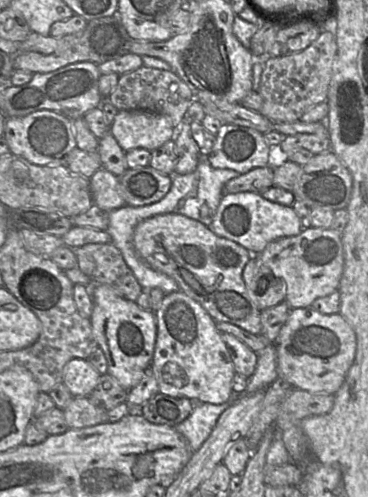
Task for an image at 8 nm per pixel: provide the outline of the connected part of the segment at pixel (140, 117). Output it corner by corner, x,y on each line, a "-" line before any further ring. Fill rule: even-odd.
119,111
109,129
125,152
155,150
168,141
174,141
174,132
175,128
168,117
148,111

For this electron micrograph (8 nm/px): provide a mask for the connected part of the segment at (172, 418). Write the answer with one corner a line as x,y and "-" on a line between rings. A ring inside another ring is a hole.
157,393
141,406
141,416
154,424
175,427
191,414
194,407
189,398
176,398

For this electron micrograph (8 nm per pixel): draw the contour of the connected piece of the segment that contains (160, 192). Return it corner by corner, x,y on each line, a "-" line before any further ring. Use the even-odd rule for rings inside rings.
152,167
128,168
118,176
120,195
130,207
160,201
169,192
172,178

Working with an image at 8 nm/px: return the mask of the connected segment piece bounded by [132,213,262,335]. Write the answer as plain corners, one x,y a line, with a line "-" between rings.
178,213
140,222
133,232
132,244
147,265
172,278
179,290
201,304
216,323
227,322
252,334
262,334
261,311
249,296
242,277
245,265
254,256
246,248

